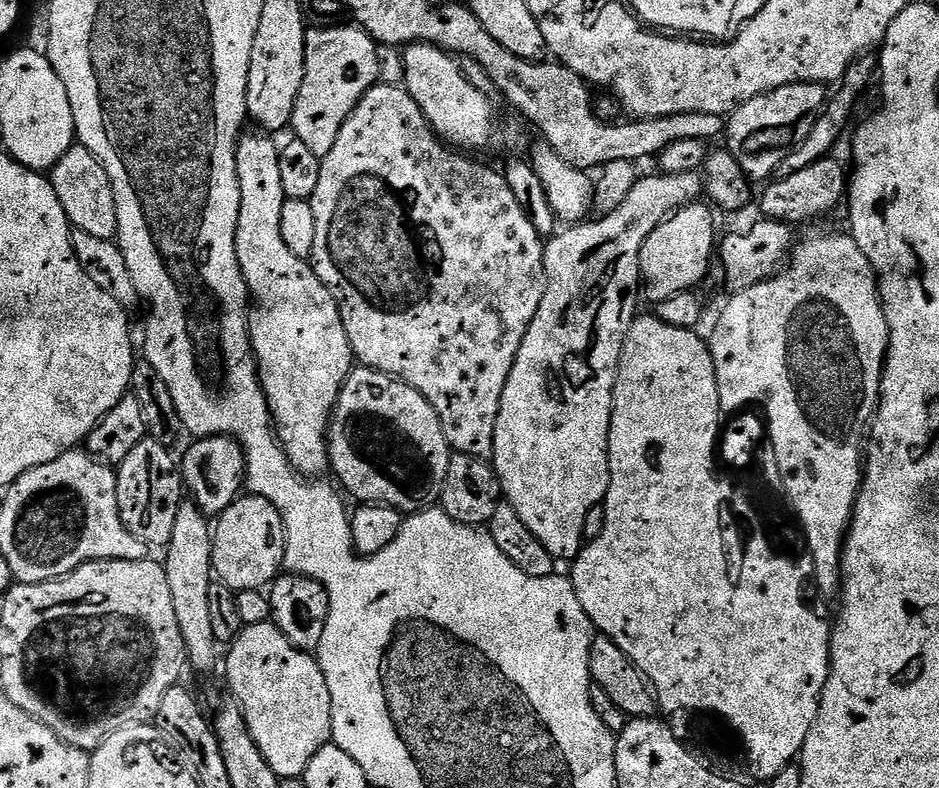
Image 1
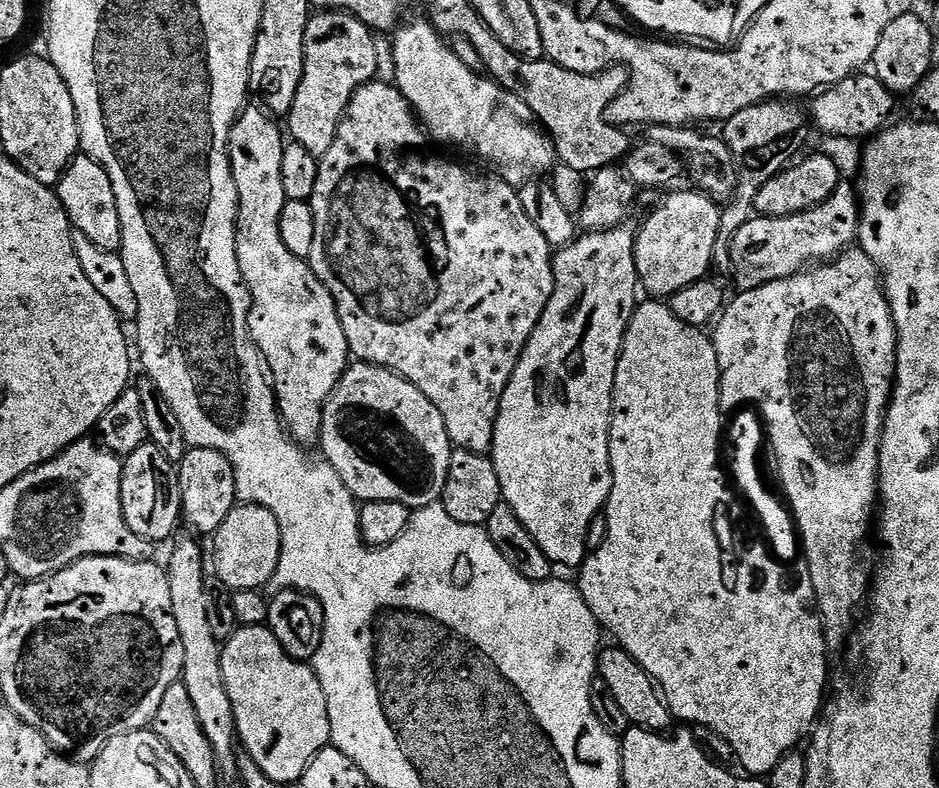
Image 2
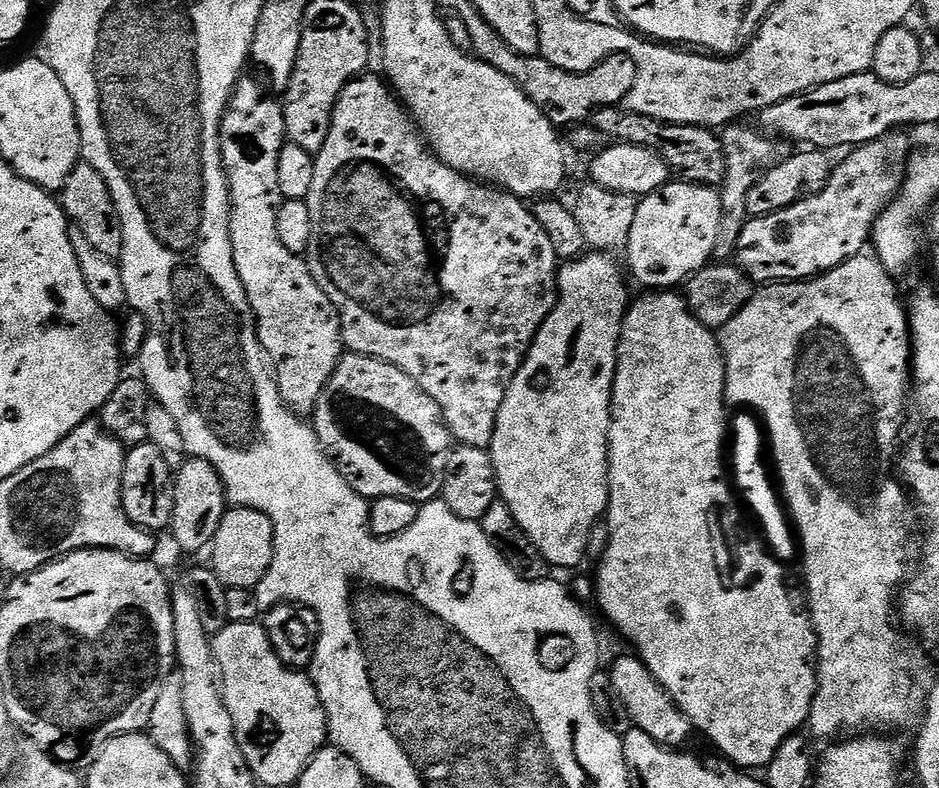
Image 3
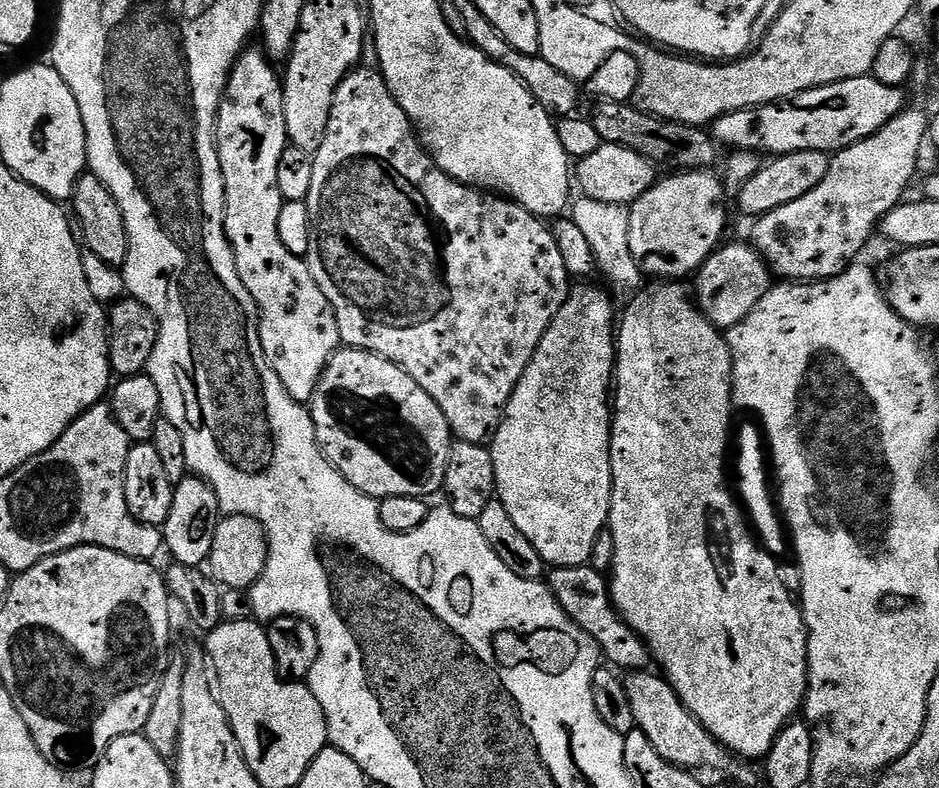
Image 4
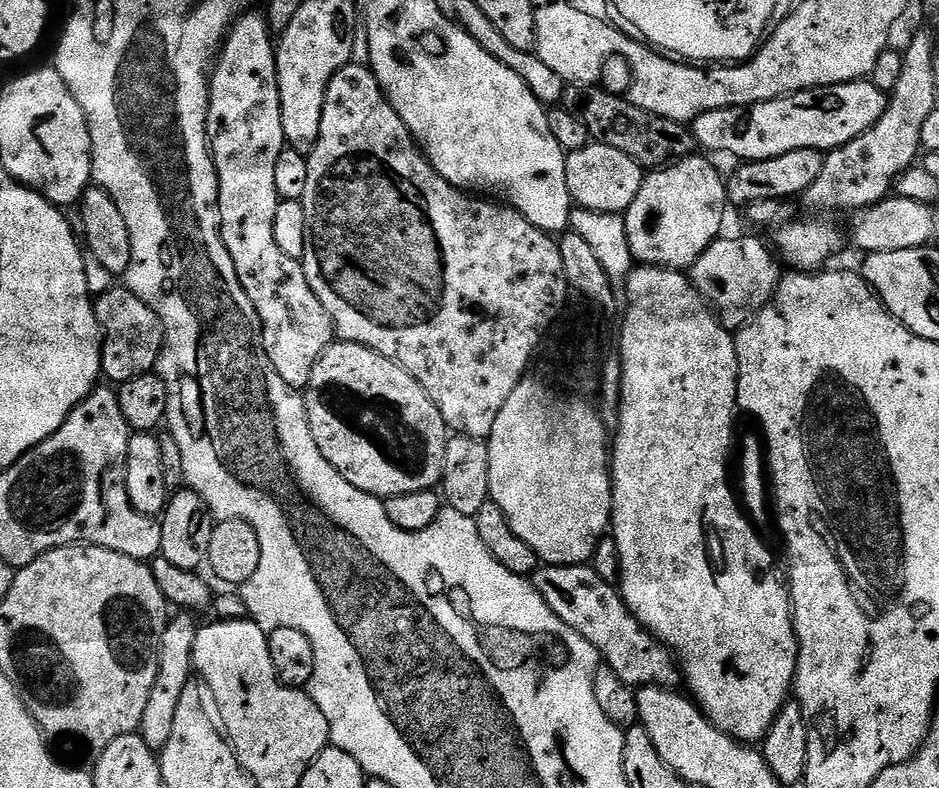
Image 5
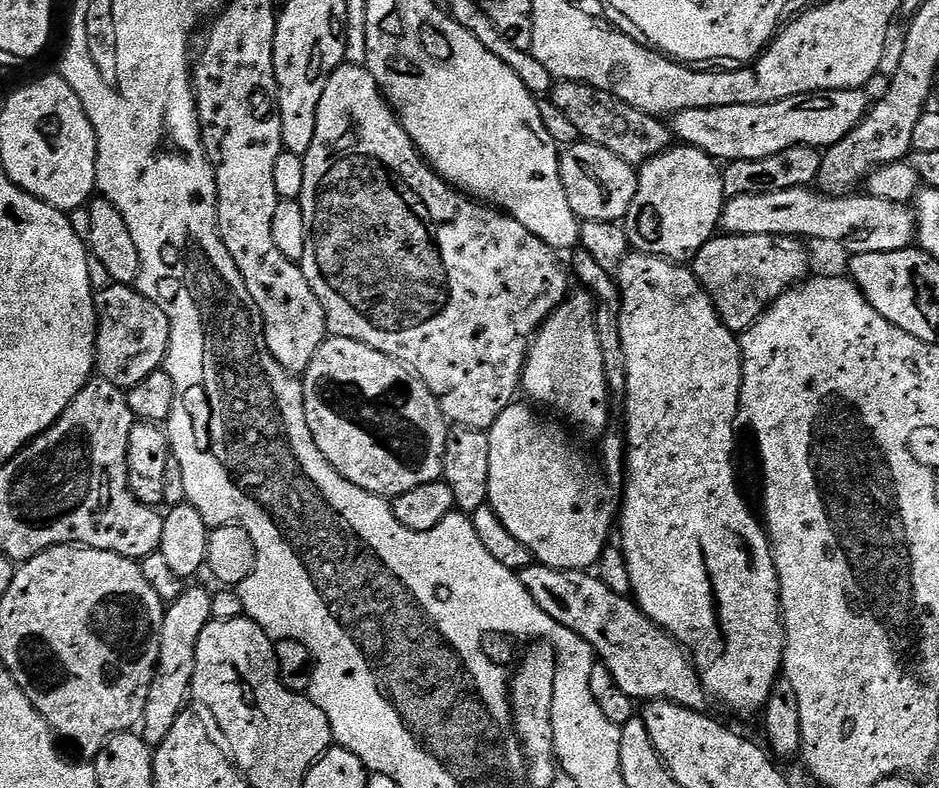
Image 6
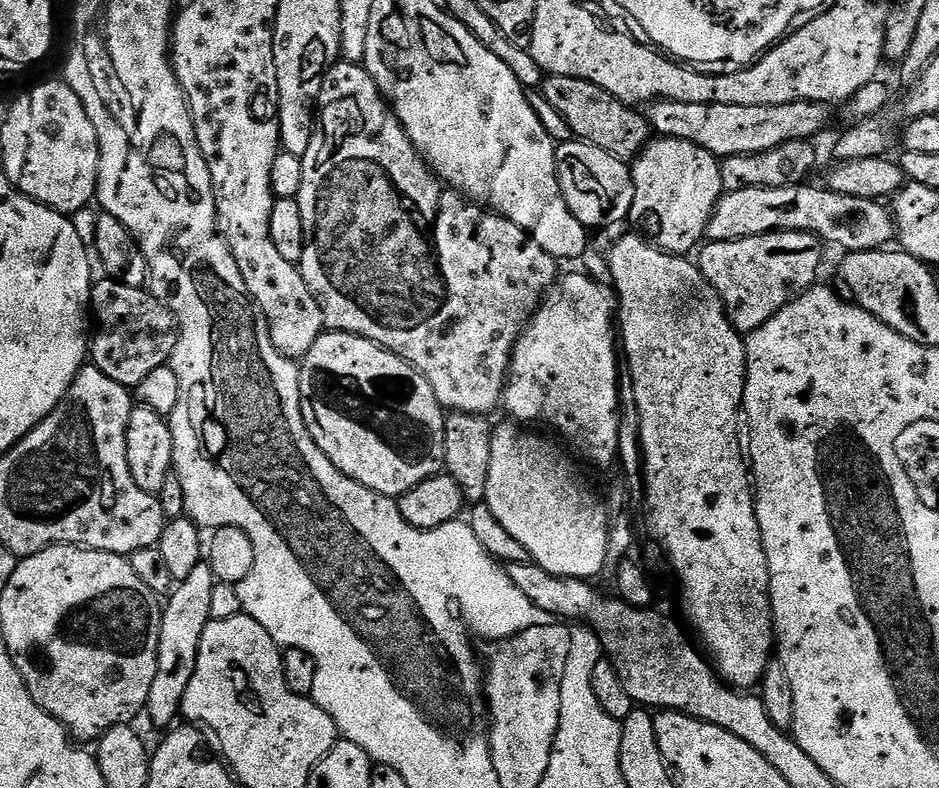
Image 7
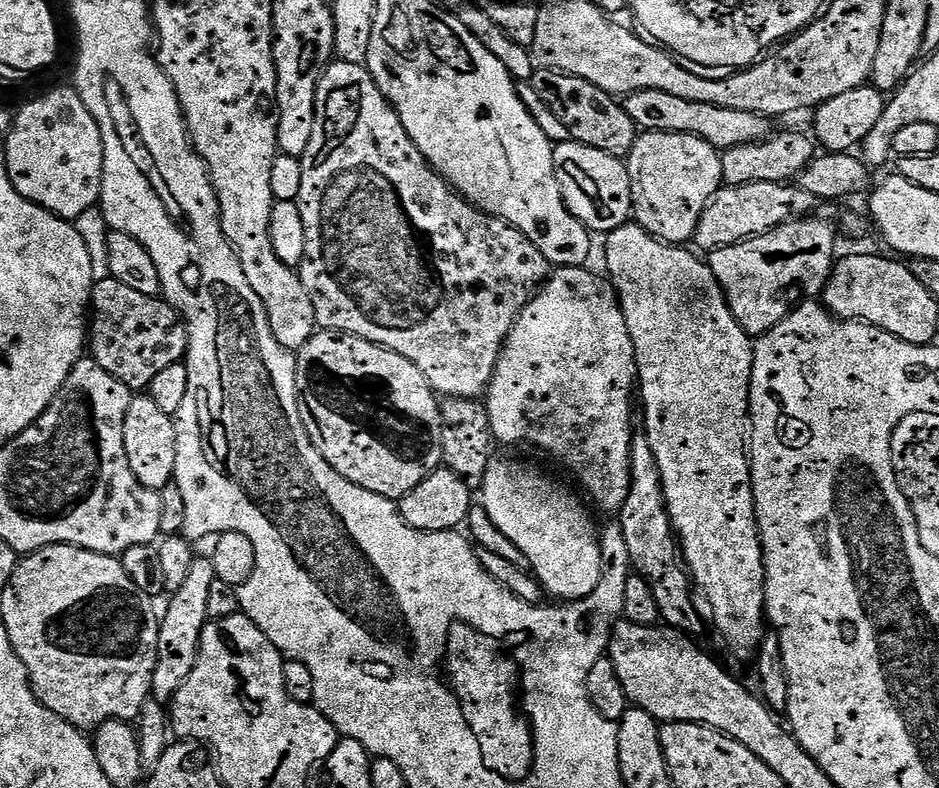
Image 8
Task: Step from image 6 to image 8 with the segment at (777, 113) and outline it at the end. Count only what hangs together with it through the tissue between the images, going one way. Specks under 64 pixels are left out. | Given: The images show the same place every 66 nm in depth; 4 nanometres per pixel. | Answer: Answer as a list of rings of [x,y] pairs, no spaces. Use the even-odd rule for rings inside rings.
[[[638,90],[622,100],[626,114],[633,119],[640,132],[669,132],[670,134],[690,134],[710,142],[717,150],[753,144],[770,135],[769,117],[746,110],[719,108],[710,102],[690,102],[690,98],[677,98],[666,94],[666,90]]]

